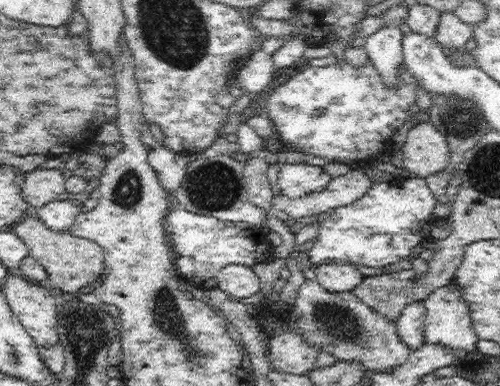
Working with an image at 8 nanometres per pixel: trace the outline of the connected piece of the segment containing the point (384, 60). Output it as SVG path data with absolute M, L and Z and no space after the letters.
M386 26L367 37L363 47L388 87L399 83L399 67L404 63L401 51L403 39L404 35L397 26Z

